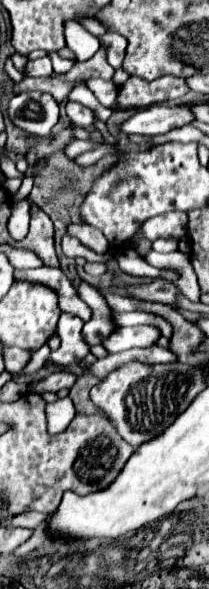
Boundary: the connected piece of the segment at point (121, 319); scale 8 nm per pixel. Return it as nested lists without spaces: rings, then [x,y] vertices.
[[[112,312],[112,324],[114,324],[114,326],[152,324],[152,326],[156,326],[156,328],[162,332],[162,336],[170,338],[170,326],[168,326],[168,322],[164,322],[160,316],[154,316],[154,314],[148,314],[148,312],[130,312],[130,314]]]

